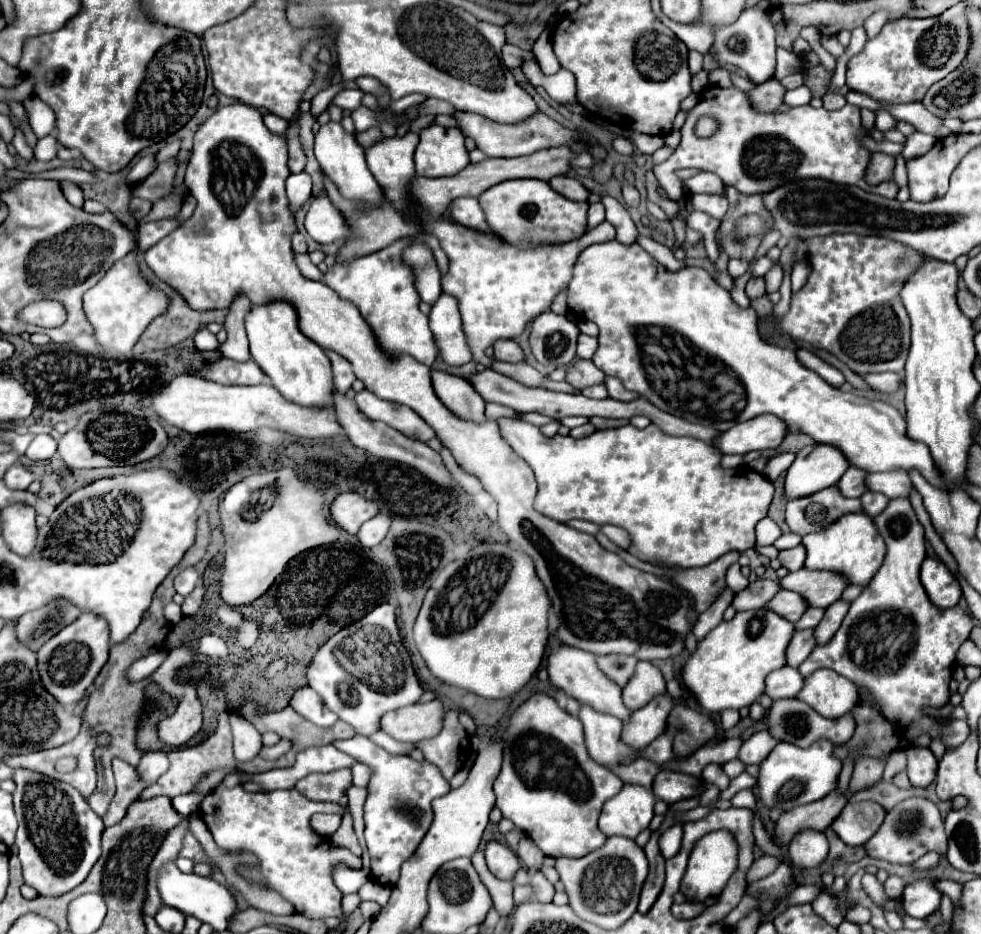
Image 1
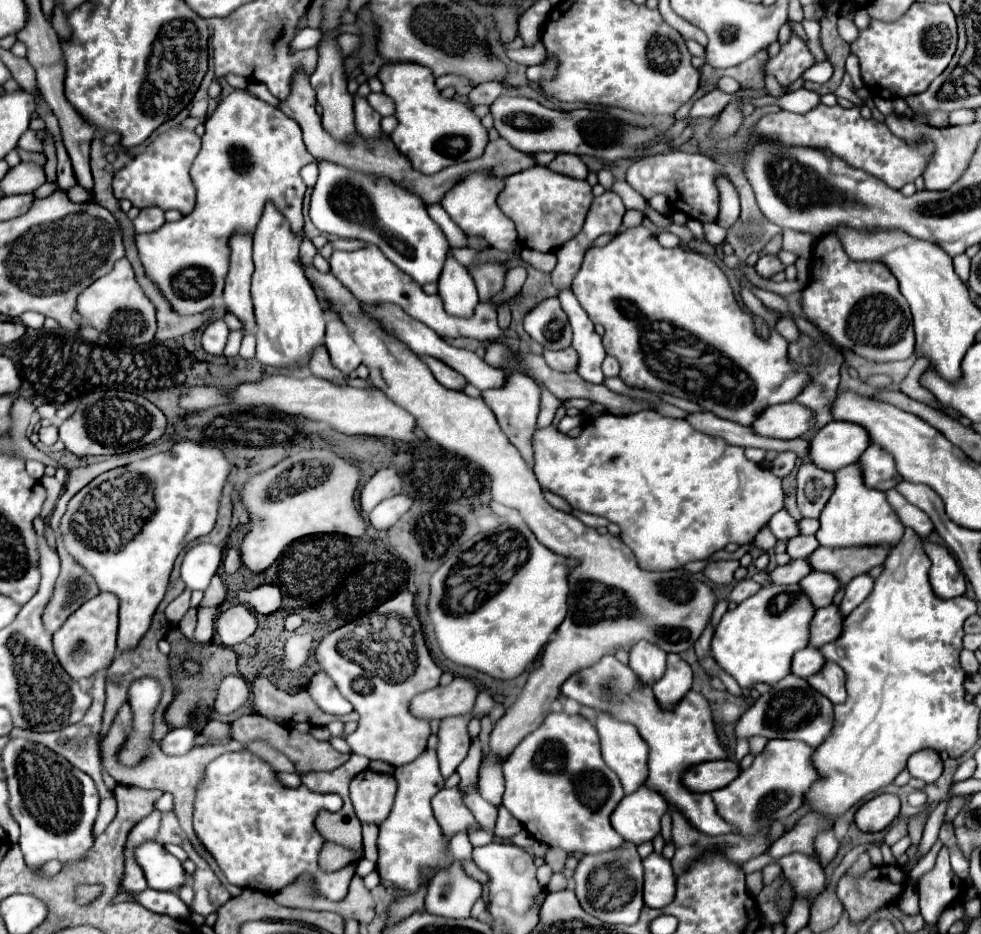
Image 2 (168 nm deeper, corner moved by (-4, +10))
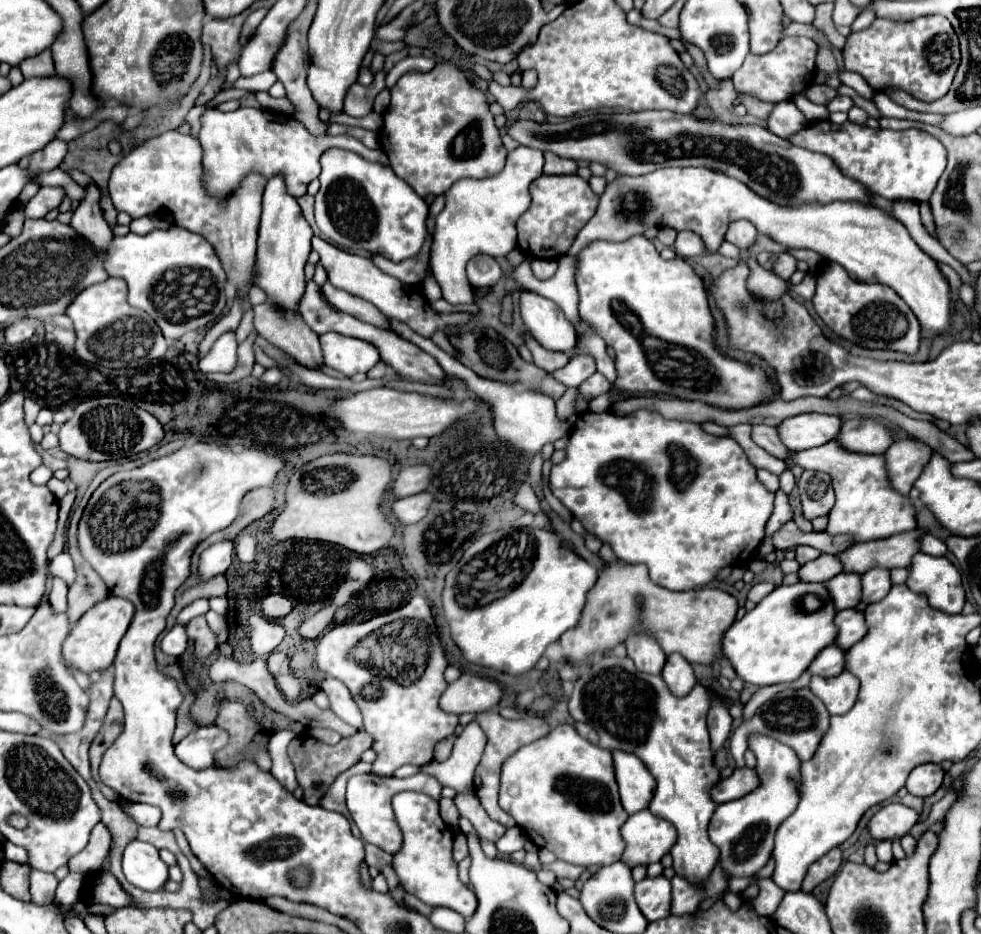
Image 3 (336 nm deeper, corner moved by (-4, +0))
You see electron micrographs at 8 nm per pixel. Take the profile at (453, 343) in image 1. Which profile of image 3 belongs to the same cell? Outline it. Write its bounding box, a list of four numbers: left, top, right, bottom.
[430,146,542,304]

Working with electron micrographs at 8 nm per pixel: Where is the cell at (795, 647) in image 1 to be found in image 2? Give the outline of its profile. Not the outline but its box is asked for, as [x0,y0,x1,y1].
[810,606,842,648]

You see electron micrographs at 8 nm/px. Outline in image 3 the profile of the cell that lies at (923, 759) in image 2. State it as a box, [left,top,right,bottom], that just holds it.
[906,764,944,798]

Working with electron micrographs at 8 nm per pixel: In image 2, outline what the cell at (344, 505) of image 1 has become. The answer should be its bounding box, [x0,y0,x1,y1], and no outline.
[360,468,402,514]

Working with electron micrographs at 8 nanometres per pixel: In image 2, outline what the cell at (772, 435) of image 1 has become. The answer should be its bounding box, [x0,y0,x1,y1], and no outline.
[752,402,812,440]

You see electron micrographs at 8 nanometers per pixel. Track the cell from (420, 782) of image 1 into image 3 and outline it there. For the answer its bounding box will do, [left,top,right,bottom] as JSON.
[392,792,476,918]

